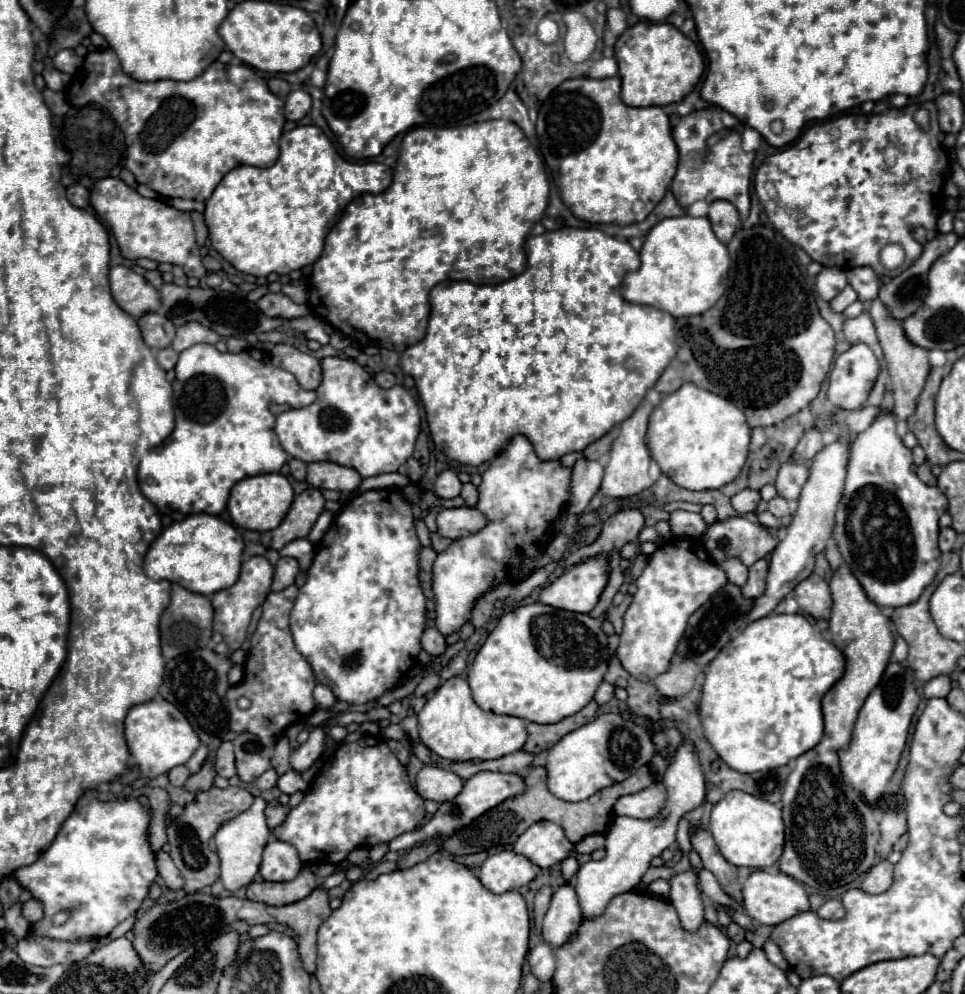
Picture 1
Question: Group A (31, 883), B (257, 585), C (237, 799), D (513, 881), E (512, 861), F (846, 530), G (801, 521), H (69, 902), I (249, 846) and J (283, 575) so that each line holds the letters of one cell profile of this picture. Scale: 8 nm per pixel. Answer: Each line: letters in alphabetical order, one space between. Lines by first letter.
A H
B
C
D E
F
G
I
J

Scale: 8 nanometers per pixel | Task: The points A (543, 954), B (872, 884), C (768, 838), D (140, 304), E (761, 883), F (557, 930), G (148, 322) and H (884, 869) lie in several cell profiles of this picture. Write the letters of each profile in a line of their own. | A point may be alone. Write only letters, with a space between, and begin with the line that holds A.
A
B H
C
D
E
F
G

